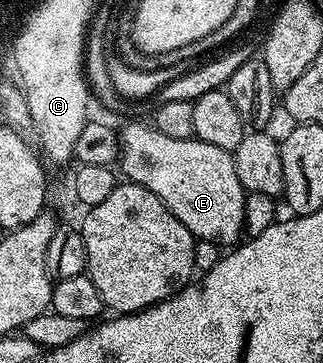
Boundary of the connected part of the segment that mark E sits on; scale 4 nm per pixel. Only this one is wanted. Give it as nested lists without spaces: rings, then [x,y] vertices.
[[[130,124],[126,129],[121,129],[120,132],[120,165],[121,164],[123,172],[121,172],[121,175],[125,177],[129,183],[142,184],[148,190],[152,190],[152,194],[156,194],[156,198],[160,198],[160,202],[164,202],[164,206],[168,206],[172,210],[172,214],[176,214],[176,218],[180,218],[180,222],[184,222],[184,226],[188,226],[188,230],[198,240],[211,240],[211,242],[219,246],[234,246],[239,243],[240,237],[244,232],[244,210],[246,209],[247,193],[242,187],[240,178],[236,178],[236,166],[234,165],[234,157],[231,153],[220,150],[220,146],[208,146],[208,142],[197,138],[177,140],[176,138],[168,138],[168,134],[160,134],[152,126],[146,125],[145,128],[142,124]]]

